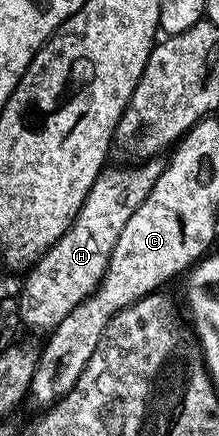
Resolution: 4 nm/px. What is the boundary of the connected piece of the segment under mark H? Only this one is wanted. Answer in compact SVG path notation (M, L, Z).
M142 161L137 165L126 165L130 167L110 165L99 173L70 228L29 268L25 276L22 295L17 296L18 314L25 326L27 323L41 333L53 331L64 317L68 317L68 313L72 313L72 309L76 309L76 305L84 302L98 288L112 257L112 249L116 249L116 241L120 241L120 233L124 225L128 225L128 217L140 209L144 197L148 197L158 179L160 167L156 164L154 161Z

